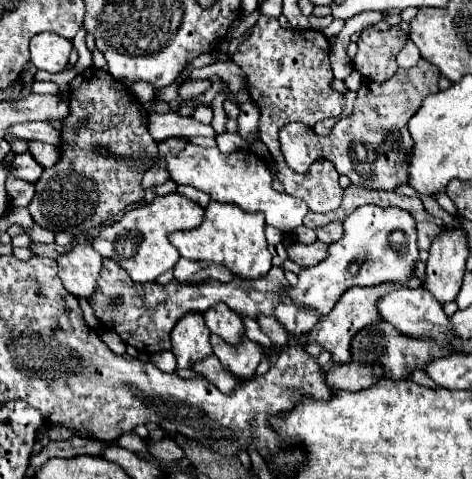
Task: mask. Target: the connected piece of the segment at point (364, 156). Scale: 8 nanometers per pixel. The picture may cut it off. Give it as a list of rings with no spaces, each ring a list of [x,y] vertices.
[[[421,59],[411,69],[397,69],[395,77],[387,79],[385,83],[363,81],[361,89],[357,91],[353,113],[341,119],[325,137],[317,135],[305,123],[287,123],[279,131],[285,163],[295,173],[305,173],[315,159],[327,157],[339,175],[349,177],[351,185],[377,191],[395,191],[399,185],[409,185],[407,159],[413,151],[413,139],[409,135],[407,123],[419,111],[423,99],[439,91],[439,77],[439,71]]]

